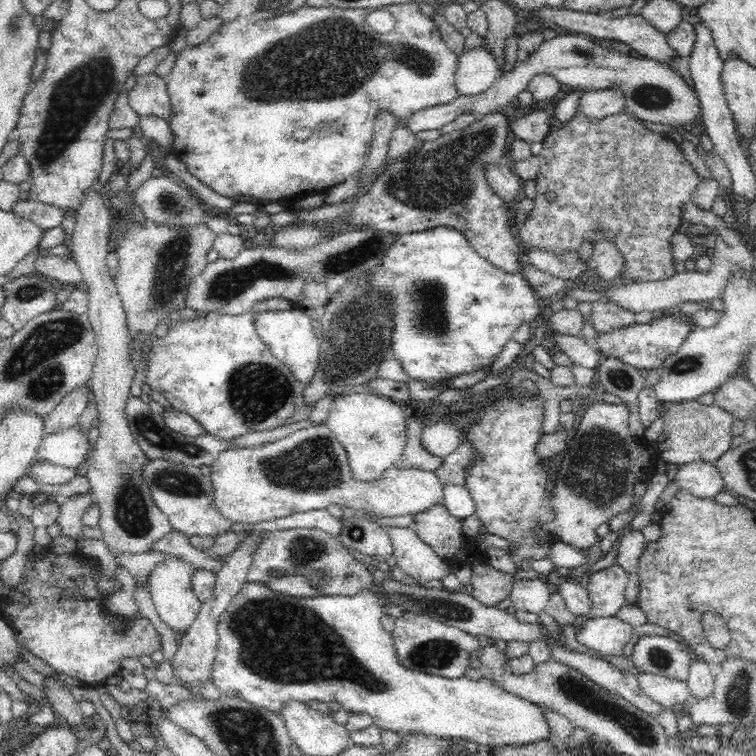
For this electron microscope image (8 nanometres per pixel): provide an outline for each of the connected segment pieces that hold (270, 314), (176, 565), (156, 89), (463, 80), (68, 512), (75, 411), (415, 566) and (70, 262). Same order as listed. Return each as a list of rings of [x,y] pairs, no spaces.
[[[295,308],[285,311],[266,311],[254,317],[255,329],[260,340],[280,362],[292,371],[294,377],[303,386],[308,386],[312,382],[312,375],[319,363],[320,348],[312,319]]]
[[[169,554],[150,572],[147,585],[151,598],[160,620],[162,620],[170,630],[186,632],[186,630],[192,626],[192,622],[196,620],[198,612],[200,612],[202,602],[199,601],[199,598],[196,598],[191,587],[191,578],[194,572],[194,566],[186,564],[181,558],[176,558]]]
[[[155,72],[137,77],[134,90],[128,92],[132,110],[140,117],[156,115],[168,121],[172,107],[166,92],[166,80],[160,80]]]
[[[484,47],[464,49],[457,59],[455,87],[462,96],[486,92],[499,77],[497,62]]]
[[[91,491],[80,494],[80,496],[70,496],[70,498],[60,501],[57,523],[63,536],[76,541],[84,538],[81,519],[85,508],[92,502],[94,502],[94,499]]]
[[[90,384],[78,387],[58,404],[54,411],[44,421],[44,436],[79,426],[79,418],[83,415],[88,401],[92,399]]]
[[[412,526],[388,527],[386,530],[392,543],[397,567],[423,586],[438,585],[442,578],[454,572],[455,568],[444,563],[430,546],[420,540]]]
[[[38,255],[35,261],[35,270],[68,289],[86,288],[82,271],[80,271],[74,259],[57,257],[56,255],[49,257]]]

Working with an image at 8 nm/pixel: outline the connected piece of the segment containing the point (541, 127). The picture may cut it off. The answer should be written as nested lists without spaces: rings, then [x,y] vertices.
[[[536,108],[536,110],[531,110],[528,114],[513,122],[511,132],[516,139],[524,142],[543,142],[546,135],[554,128],[554,126],[549,125],[550,121],[554,121],[553,115],[549,116],[548,120],[544,108]]]

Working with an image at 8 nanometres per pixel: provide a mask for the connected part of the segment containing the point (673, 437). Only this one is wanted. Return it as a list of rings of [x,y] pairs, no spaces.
[[[697,400],[671,403],[667,406],[664,416],[664,434],[666,440],[659,445],[658,458],[668,464],[685,466],[691,463],[704,462],[716,464],[730,450],[734,417],[716,404],[704,406]]]

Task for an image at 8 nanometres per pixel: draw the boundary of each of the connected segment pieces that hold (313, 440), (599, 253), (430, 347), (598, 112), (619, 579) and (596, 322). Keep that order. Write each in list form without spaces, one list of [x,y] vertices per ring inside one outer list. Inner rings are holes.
[[[326,424],[298,430],[264,447],[224,450],[211,466],[215,506],[230,523],[257,524],[328,504],[358,508],[382,518],[416,516],[443,498],[444,484],[436,474],[415,467],[400,470],[394,466],[372,482],[360,482],[352,474],[348,453]]]
[[[598,240],[593,243],[592,261],[596,274],[604,280],[613,279],[624,266],[624,257],[620,254],[616,241]]]
[[[439,226],[415,233],[398,235],[384,258],[364,274],[364,293],[388,301],[392,313],[392,338],[389,352],[402,365],[410,380],[450,380],[456,374],[478,370],[492,364],[497,354],[512,340],[514,330],[536,316],[540,308],[534,300],[534,289],[522,273],[508,274],[482,258],[462,231]]]
[[[616,87],[586,91],[579,99],[577,108],[592,119],[601,119],[625,109],[624,93]]]
[[[619,563],[588,575],[584,584],[588,589],[588,598],[592,600],[590,617],[616,616],[624,606],[627,574]]]
[[[600,300],[592,303],[588,322],[596,330],[596,334],[604,334],[607,331],[616,330],[618,327],[630,326],[642,319],[642,316],[637,316],[631,310],[624,310],[617,304]]]

